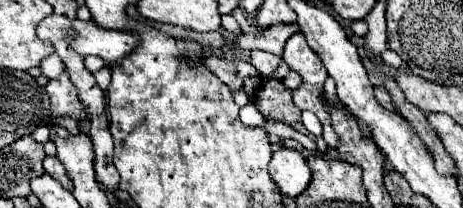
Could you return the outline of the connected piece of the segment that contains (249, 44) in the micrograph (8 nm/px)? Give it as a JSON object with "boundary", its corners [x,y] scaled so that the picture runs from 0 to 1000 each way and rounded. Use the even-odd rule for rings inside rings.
{"boundary":[[[618,115],[618,125],[592,125],[592,135],[570,135],[557,163],[518,163],[501,192],[488,192],[488,221],[518,231],[518,240],[575,240],[587,260],[609,260],[618,192],[648,154],[644,115]]]}

